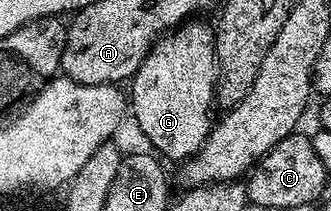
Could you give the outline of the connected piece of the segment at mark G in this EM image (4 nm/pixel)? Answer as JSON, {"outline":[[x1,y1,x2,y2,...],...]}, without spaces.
{"outline":[[190,19,176,29,170,29,165,36,158,37,143,63,139,63,139,71,135,71,131,79,132,85,131,117,137,120,135,125,142,138,148,144,150,141,154,145,152,148,162,158,170,157,174,163,194,157,199,147,203,147,203,143,209,138,209,130,215,124,212,109,215,109,217,92,217,34,214,26,210,22,208,25,205,19]]}

